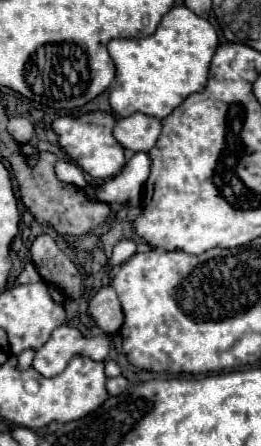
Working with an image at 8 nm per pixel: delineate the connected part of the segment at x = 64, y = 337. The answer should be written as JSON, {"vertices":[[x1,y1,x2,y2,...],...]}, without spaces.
{"vertices":[[63,325,57,327,51,339,35,353,31,367,35,367,35,371,39,371,43,377,55,377,75,355,87,355,87,359,105,361,107,351,107,337,85,337,79,329]]}

